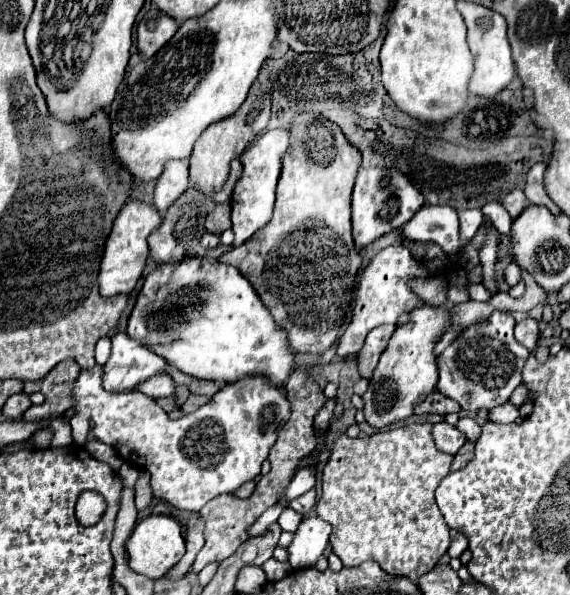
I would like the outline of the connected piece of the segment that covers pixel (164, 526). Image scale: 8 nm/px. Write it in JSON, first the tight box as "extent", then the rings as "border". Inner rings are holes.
{"extent":[126,515,186,579],"border":[[[150,515],[136,523],[130,539],[126,541],[126,555],[128,555],[128,567],[134,573],[146,575],[150,579],[158,579],[168,573],[170,567],[174,567],[182,555],[186,553],[184,535],[180,529],[180,523],[166,515]]]}

